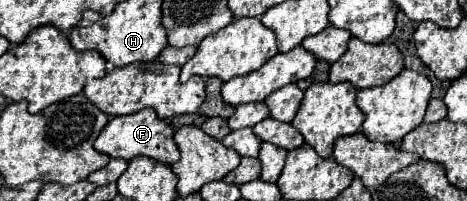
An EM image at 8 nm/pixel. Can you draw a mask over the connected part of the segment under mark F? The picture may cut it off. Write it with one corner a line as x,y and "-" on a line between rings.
143,108
135,114
111,118
109,124
99,134
99,138
95,140
95,148
99,152
109,154
111,158
131,160
135,156
149,156
149,158
153,158
157,162
163,162
163,164
175,164
179,160
179,148
175,146
173,134
175,134
175,128
167,120
159,118
155,114
155,110

